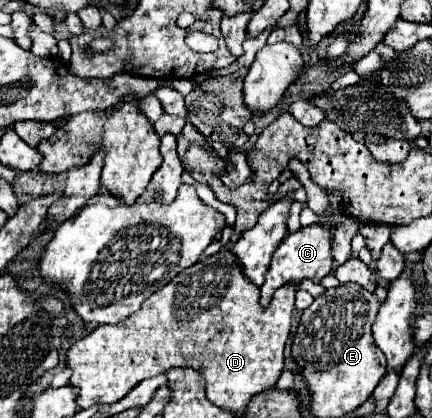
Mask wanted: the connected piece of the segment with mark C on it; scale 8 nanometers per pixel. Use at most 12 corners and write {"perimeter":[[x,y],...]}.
{"perimeter":[[330,222],[288,234],[272,256],[260,304],[276,288],[332,272]]}

